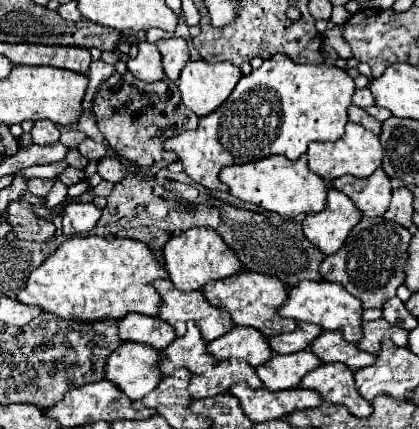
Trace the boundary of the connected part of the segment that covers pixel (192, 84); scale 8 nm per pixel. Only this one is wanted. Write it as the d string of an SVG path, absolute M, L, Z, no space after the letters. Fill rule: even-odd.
M189 61L179 77L181 99L185 107L191 109L195 115L209 115L231 95L241 75L241 69L231 61Z

